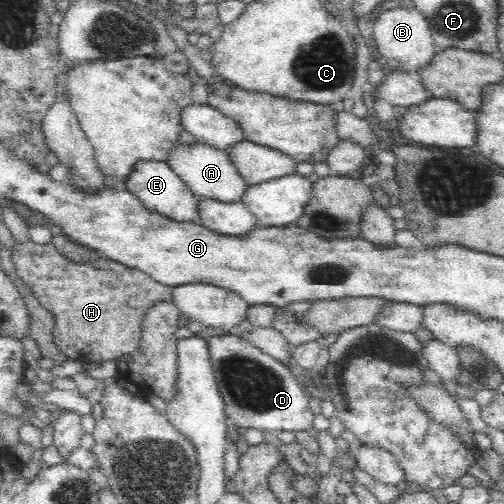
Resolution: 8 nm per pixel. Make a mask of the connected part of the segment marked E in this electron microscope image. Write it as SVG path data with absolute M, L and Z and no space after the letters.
M153 160L138 162L123 188L136 196L136 199L140 200L145 208L166 217L166 219L176 223L202 225L198 206L200 200L192 194L185 182L176 175L166 162L154 162Z

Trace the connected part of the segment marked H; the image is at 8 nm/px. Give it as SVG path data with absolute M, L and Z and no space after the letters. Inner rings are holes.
M32 241L22 244L15 242L11 256L20 279L30 288L41 307L54 317L53 338L68 359L101 363L106 360L116 361L122 355L134 352L140 345L141 329L148 310L156 302L172 303L172 287L160 284L138 270L124 267L108 259L99 259L89 264L70 263L52 247L52 244L36 245Z

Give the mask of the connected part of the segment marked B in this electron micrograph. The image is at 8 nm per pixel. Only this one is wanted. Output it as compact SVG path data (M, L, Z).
M398 6L387 9L377 17L373 27L373 38L376 41L380 56L386 58L386 64L392 70L408 72L413 75L428 68L438 52L431 33L429 22L415 7Z

